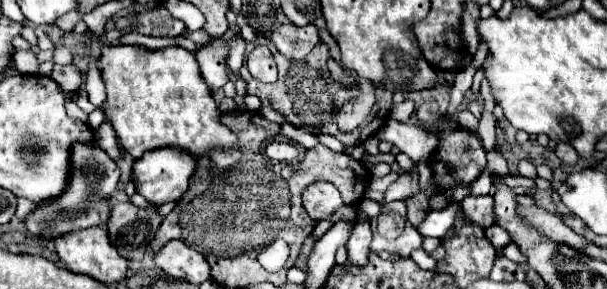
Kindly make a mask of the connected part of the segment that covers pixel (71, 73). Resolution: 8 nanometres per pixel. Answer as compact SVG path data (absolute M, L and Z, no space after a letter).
M74 64L54 66L52 78L60 84L62 90L68 90L68 92L76 92L82 86L82 72Z

